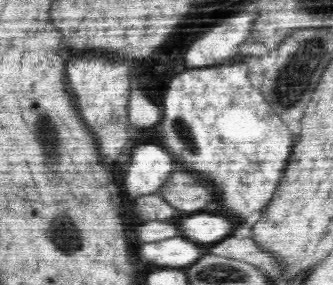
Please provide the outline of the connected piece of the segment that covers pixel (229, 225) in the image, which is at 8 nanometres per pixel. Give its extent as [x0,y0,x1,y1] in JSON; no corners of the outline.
[180,213,238,243]

